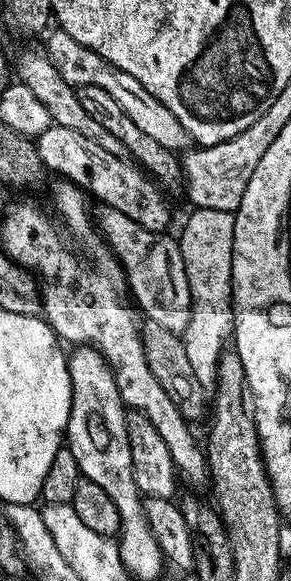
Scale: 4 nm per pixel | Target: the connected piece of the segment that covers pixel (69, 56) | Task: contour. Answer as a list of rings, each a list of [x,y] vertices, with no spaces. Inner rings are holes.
[[[54,29],[54,32],[46,39],[44,54],[56,69],[56,73],[60,73],[60,77],[64,77],[64,81],[71,87],[77,89],[96,85],[96,89],[104,89],[104,93],[108,93],[108,97],[112,97],[112,101],[116,101],[116,105],[120,105],[120,109],[124,109],[124,113],[128,113],[128,117],[132,117],[133,123],[145,135],[152,137],[152,141],[156,141],[156,145],[164,145],[164,149],[168,149],[172,153],[185,152],[191,146],[192,140],[184,127],[180,125],[180,121],[176,121],[171,111],[155,95],[148,93],[144,89],[144,85],[140,85],[140,81],[136,81],[136,77],[124,73],[119,67],[113,67],[111,63],[106,63],[104,57],[100,57],[92,49],[80,45],[80,41],[68,37],[66,31]]]

